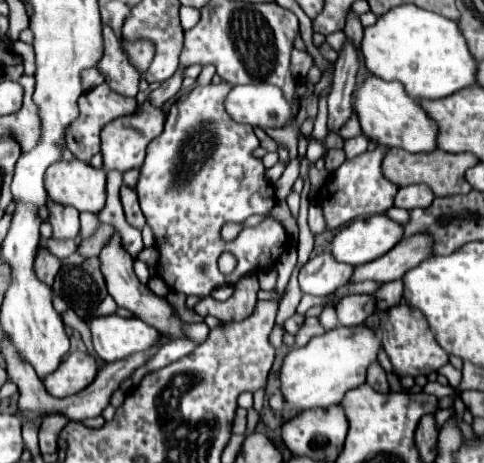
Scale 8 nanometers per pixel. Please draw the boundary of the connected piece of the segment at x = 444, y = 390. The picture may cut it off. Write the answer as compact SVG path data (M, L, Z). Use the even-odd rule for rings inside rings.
M437 381L435 382L428 382L424 388L423 388L424 393L428 393L429 395L434 395L438 398L442 398L448 395L454 395L454 391L452 387L449 385L442 385L438 383Z

